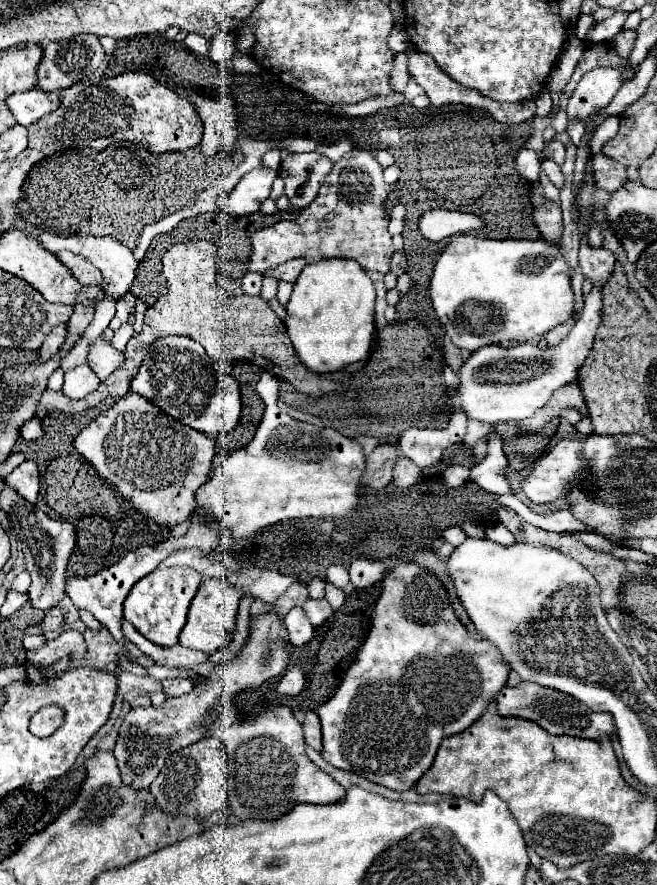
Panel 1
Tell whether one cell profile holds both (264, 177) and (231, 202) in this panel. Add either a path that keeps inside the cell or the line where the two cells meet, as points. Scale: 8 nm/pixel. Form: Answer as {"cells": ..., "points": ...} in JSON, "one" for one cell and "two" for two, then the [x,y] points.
{"cells":"one","points":[[246,186]]}

